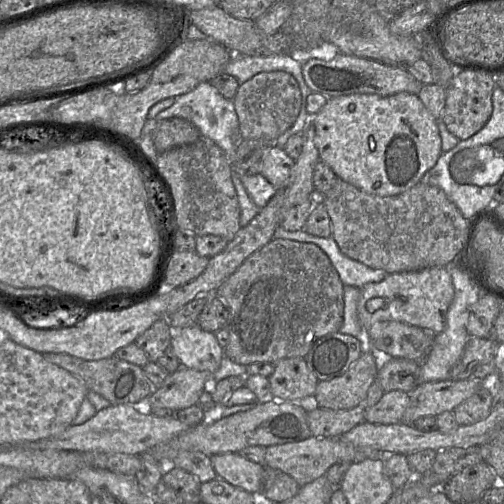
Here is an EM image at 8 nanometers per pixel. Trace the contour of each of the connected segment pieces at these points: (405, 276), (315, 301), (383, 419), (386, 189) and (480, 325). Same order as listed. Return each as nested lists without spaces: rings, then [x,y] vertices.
[[[445,267],[387,274],[383,280],[367,283],[360,288],[357,315],[363,338],[365,330],[382,321],[404,322],[438,334],[445,327],[447,312],[453,298],[453,284]]]
[[[272,238],[252,253],[215,291],[229,311],[229,342],[224,348],[224,356],[244,366],[255,362],[275,364],[284,358],[304,358],[316,339],[339,332],[344,310],[343,287],[336,269],[318,246]]]
[[[386,391],[381,399],[364,410],[364,420],[372,424],[398,424],[409,403],[409,393]]]
[[[399,92],[390,96],[351,94],[327,98],[324,106],[315,115],[310,115],[310,122],[314,125],[315,133],[313,140],[318,151],[319,160],[329,166],[338,178],[371,195],[393,196],[409,190],[421,181],[424,174],[435,165],[439,156],[442,154],[441,137],[435,118],[423,105],[417,95],[408,92]]]
[[[483,294],[470,306],[466,330],[470,337],[492,337],[492,329],[499,311],[499,301],[491,295]]]

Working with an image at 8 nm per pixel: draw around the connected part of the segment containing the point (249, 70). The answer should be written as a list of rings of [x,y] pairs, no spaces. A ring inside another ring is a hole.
[[[290,54],[234,55],[223,70],[242,84],[261,72],[284,71],[297,81],[303,99],[312,93],[302,75],[302,63]]]

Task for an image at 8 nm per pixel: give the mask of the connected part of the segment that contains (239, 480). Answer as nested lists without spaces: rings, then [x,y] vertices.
[[[224,453],[211,457],[211,466],[216,474],[247,492],[259,494],[265,467],[240,453]]]

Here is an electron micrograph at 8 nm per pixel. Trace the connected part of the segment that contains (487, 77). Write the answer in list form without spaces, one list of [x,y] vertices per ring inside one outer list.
[[[459,70],[444,88],[445,106],[441,121],[460,141],[472,137],[488,122],[493,110],[492,94],[495,86],[495,75],[483,71]]]

